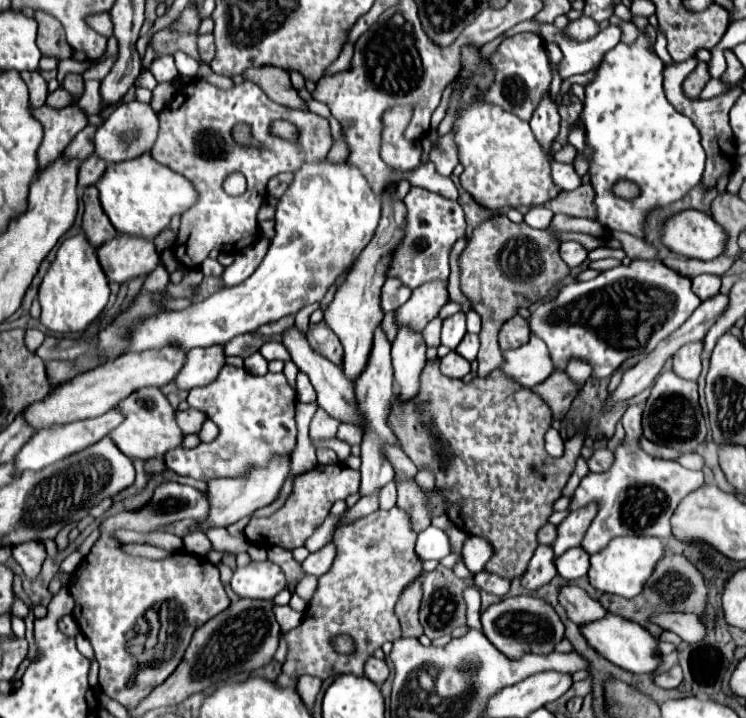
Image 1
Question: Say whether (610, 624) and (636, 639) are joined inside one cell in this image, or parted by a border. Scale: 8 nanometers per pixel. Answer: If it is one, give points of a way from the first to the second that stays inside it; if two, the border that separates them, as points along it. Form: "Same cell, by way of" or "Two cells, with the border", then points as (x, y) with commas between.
Same cell, by way of (624, 632)

